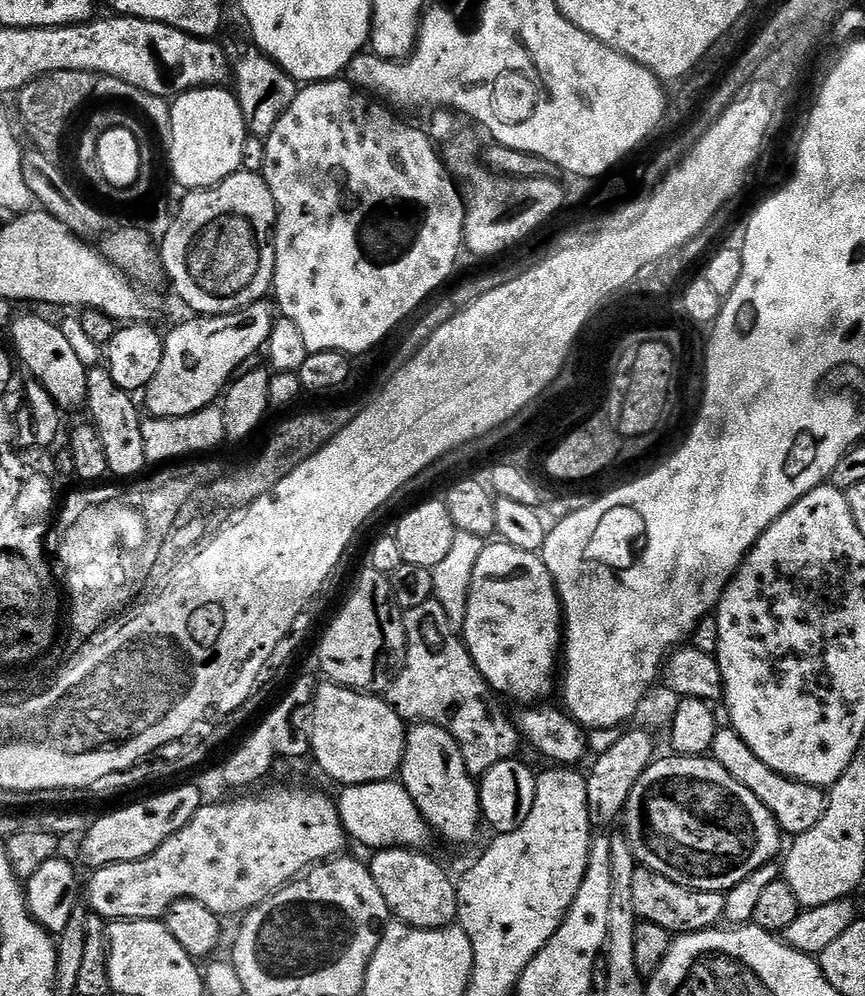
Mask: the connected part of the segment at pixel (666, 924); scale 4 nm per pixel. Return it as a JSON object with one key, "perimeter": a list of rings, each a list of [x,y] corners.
{"perimeter":[[[643,866],[637,867],[634,874],[634,910],[637,917],[643,923],[662,926],[662,930],[673,934],[706,932],[717,927],[724,919],[726,900],[723,892],[695,892]]]}

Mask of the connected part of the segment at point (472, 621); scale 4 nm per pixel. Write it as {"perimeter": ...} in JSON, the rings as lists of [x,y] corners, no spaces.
{"perimeter":[[[503,542],[491,543],[485,543],[482,554],[478,554],[478,566],[474,566],[462,639],[476,669],[483,674],[485,685],[493,693],[501,692],[512,700],[521,700],[521,705],[532,706],[543,701],[540,699],[554,688],[552,671],[555,668],[557,671],[558,657],[562,652],[562,605],[556,595],[556,583],[544,565],[543,555],[518,550],[518,546]]]}

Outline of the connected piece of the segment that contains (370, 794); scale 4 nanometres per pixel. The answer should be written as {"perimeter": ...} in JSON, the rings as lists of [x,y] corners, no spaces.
{"perimeter":[[[395,779],[374,782],[373,784],[349,784],[338,796],[340,817],[344,830],[353,841],[365,844],[371,850],[385,848],[427,849],[430,829],[420,811],[404,789]]]}

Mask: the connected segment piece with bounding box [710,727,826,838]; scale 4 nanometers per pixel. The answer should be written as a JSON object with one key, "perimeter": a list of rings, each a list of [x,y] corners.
{"perimeter":[[[732,727],[717,731],[710,756],[711,759],[718,761],[735,780],[742,782],[742,786],[746,786],[746,790],[750,790],[750,794],[754,794],[754,798],[758,798],[758,802],[766,806],[766,810],[770,810],[781,833],[788,835],[789,832],[789,837],[792,838],[801,836],[824,817],[826,796],[821,789],[791,780],[788,776],[770,770],[770,766],[766,766],[766,762],[762,762],[754,755],[750,746],[742,742],[742,738]]]}

